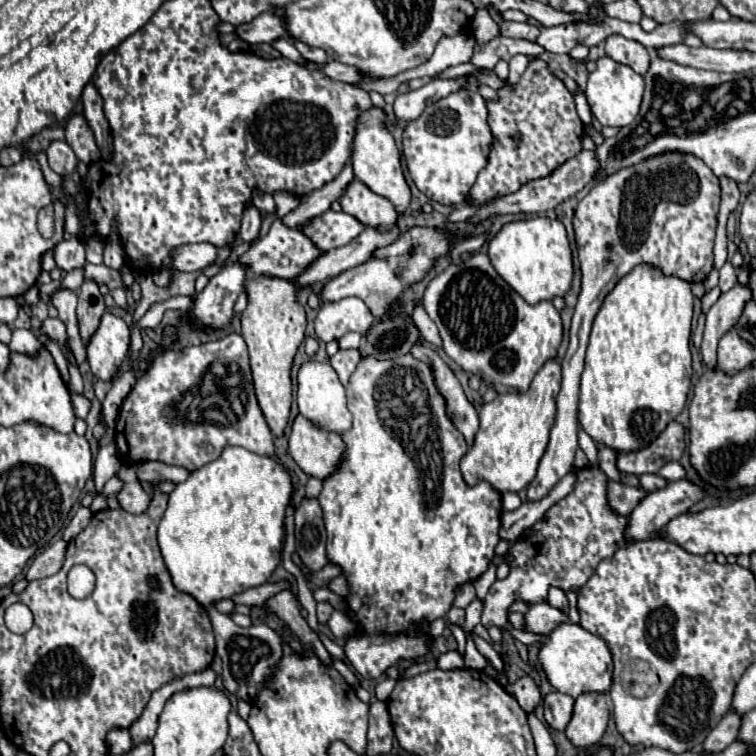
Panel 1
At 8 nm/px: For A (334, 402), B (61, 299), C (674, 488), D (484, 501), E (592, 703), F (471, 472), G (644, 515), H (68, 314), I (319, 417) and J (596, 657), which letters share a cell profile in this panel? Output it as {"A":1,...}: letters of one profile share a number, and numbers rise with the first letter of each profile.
{"A":1,"B":2,"C":3,"D":4,"E":5,"F":6,"G":3,"H":2,"I":1,"J":7}

